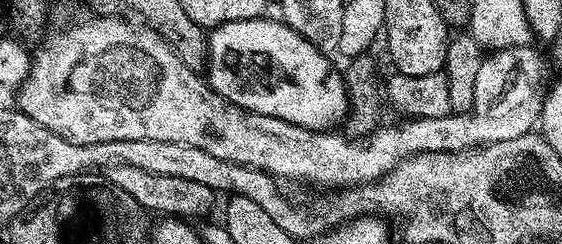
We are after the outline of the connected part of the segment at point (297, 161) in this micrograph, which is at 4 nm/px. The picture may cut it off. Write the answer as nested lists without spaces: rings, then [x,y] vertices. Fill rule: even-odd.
[[[90,16],[94,18],[78,18],[75,22],[70,22],[67,26],[62,26],[59,30],[54,30],[42,42],[42,47],[38,51],[33,51],[30,63],[30,72],[21,89],[16,94],[16,106],[22,113],[26,114],[36,124],[44,124],[56,136],[64,136],[64,140],[75,142],[83,146],[84,144],[100,144],[101,142],[119,142],[120,140],[172,140],[176,144],[192,144],[192,148],[204,148],[204,152],[216,156],[220,160],[228,160],[236,164],[251,166],[257,170],[263,170],[266,174],[271,174],[275,180],[286,182],[307,182],[310,186],[334,186],[330,188],[349,188],[359,184],[374,181],[375,178],[387,174],[394,166],[399,166],[405,162],[408,156],[419,154],[445,154],[453,155],[455,152],[470,149],[470,147],[486,146],[490,142],[500,140],[516,140],[516,136],[524,136],[531,133],[539,125],[542,114],[542,100],[544,97],[544,85],[542,81],[546,78],[546,66],[542,63],[540,55],[534,51],[533,45],[528,46],[505,46],[503,50],[495,50],[487,53],[480,64],[480,73],[476,75],[476,96],[472,102],[472,108],[467,114],[449,113],[442,118],[412,118],[403,121],[403,126],[387,126],[382,124],[369,137],[355,138],[351,140],[345,133],[331,132],[327,130],[309,130],[298,127],[296,124],[286,123],[275,116],[261,115],[259,112],[248,112],[228,100],[224,100],[215,90],[211,90],[207,79],[201,73],[196,72],[195,67],[184,64],[184,60],[178,53],[163,40],[162,35],[143,24],[134,20],[129,22],[126,18],[114,18],[118,16]]]

